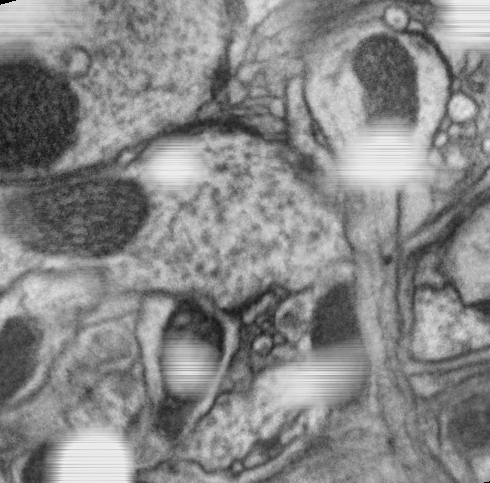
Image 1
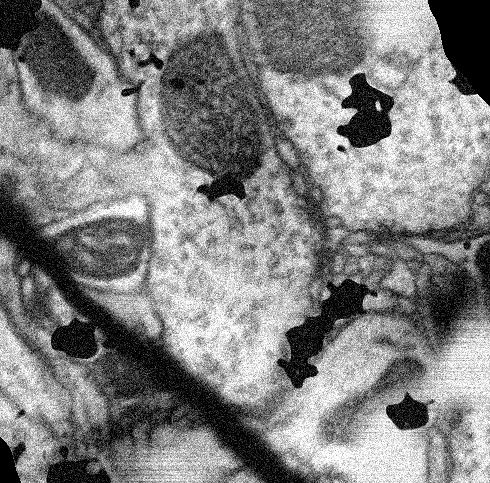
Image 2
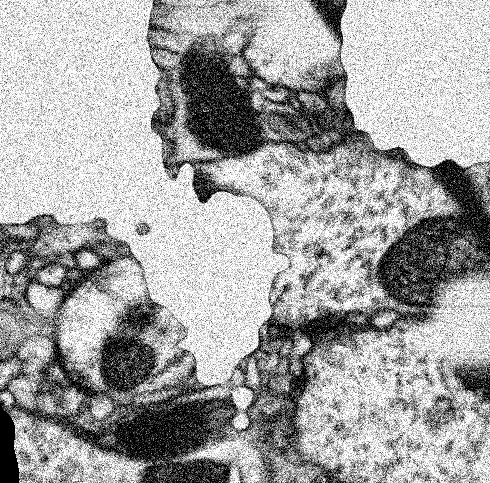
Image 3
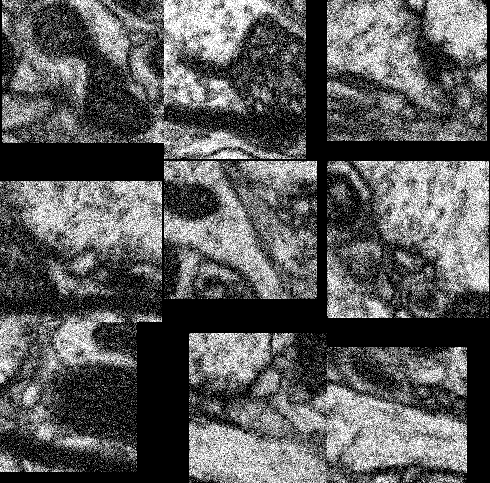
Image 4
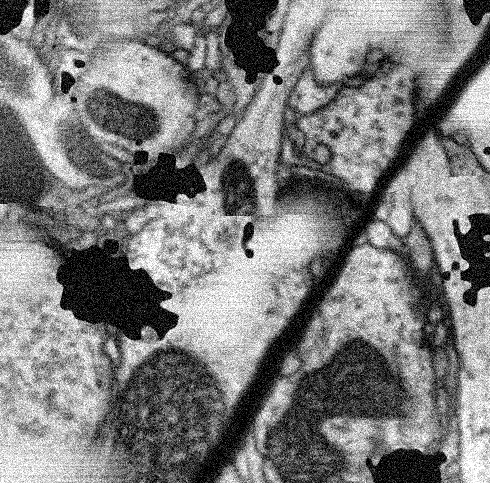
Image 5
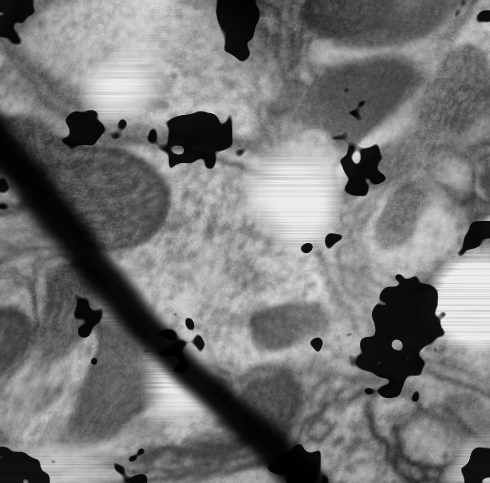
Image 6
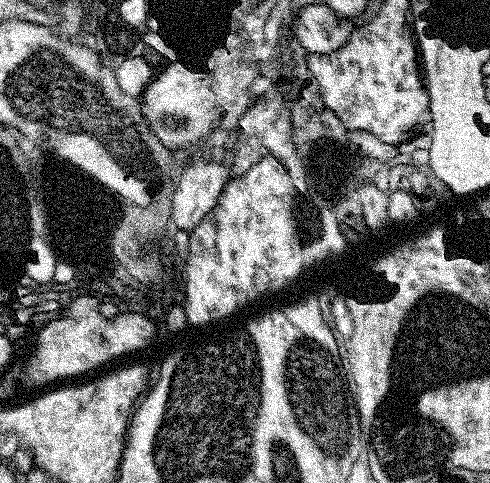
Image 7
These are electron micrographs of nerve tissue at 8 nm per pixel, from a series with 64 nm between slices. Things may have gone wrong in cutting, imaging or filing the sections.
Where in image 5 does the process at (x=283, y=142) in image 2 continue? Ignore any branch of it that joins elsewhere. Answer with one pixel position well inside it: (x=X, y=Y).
(x=112, y=348)

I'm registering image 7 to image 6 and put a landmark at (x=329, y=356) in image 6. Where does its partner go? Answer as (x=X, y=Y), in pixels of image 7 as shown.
(x=286, y=110)

